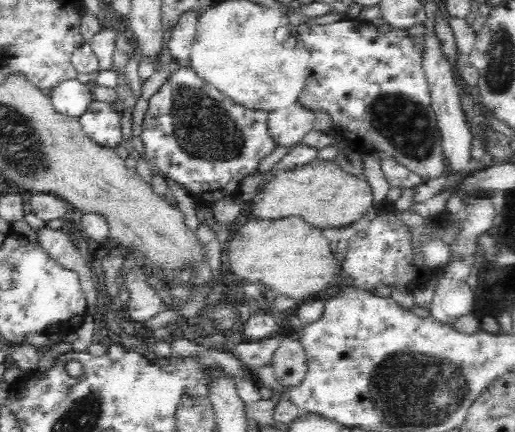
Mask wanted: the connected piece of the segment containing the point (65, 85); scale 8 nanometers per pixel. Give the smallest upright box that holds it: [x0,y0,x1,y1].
[52,78,94,119]

